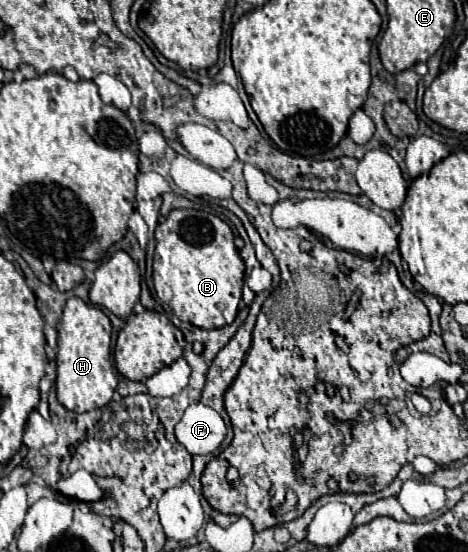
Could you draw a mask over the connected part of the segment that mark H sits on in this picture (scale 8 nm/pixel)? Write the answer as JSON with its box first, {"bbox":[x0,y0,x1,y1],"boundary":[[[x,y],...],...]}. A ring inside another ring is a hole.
{"bbox":[56,297,118,413],"boundary":[[[80,297],[68,299],[62,315],[62,323],[58,327],[58,355],[56,355],[56,395],[58,401],[74,413],[92,411],[104,407],[118,385],[116,375],[112,373],[110,363],[110,335],[112,325],[102,309],[84,303]]]}

